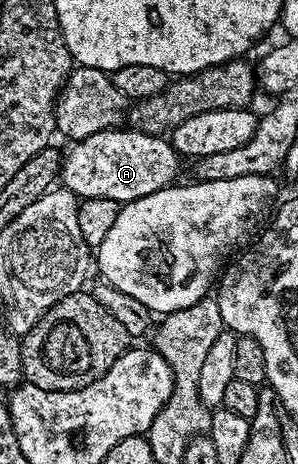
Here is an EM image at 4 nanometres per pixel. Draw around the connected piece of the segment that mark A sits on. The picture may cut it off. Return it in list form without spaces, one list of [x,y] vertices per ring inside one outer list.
[[[118,126],[96,132],[91,134],[91,138],[76,141],[70,148],[73,149],[69,153],[66,151],[61,161],[59,180],[67,191],[81,200],[111,198],[119,205],[129,204],[147,194],[155,194],[160,188],[170,187],[178,179],[177,171],[183,164],[182,157],[177,155],[172,143],[164,135],[152,136],[150,132],[138,132],[129,126]]]

